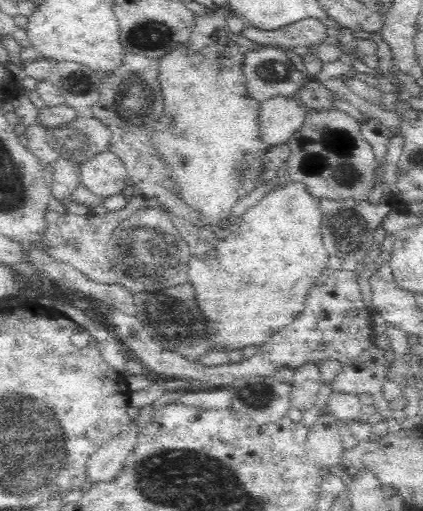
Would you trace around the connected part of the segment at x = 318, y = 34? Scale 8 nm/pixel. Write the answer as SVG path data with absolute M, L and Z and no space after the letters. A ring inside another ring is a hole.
M304 18L278 28L277 30L261 30L247 27L242 30L240 40L262 43L266 46L294 49L298 46L312 47L326 42L328 37L326 23L319 18Z

